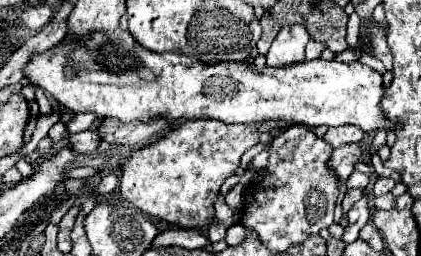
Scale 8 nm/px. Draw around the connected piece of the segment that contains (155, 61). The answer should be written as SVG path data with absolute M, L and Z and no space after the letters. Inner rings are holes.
M114 30L110 34L94 34L86 38L86 42L60 42L52 50L44 54L34 54L28 62L24 76L46 90L58 104L70 108L72 112L86 112L92 110L98 116L114 116L122 122L130 120L150 120L156 116L166 118L212 118L222 120L226 124L254 124L264 120L288 120L292 124L304 126L344 126L352 124L362 128L364 132L376 132L384 128L386 132L396 130L396 124L386 118L380 108L380 100L384 96L382 76L364 66L362 62L326 62L326 60L312 60L312 62L298 62L282 68L264 68L256 70L242 62L220 62L220 64L202 64L194 58L188 58L178 52L156 54L140 44L126 30ZM70 66L76 72L76 78L68 78L64 68Z

